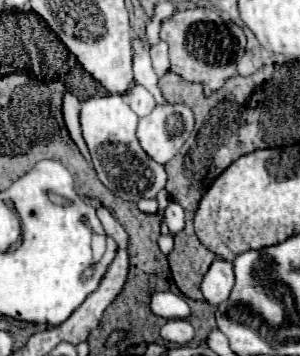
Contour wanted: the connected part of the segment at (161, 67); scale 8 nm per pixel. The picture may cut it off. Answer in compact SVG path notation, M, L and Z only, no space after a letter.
M158 42L158 44L150 46L150 56L152 56L152 66L154 66L158 78L162 78L170 70L170 64L168 64L168 46L164 42Z

